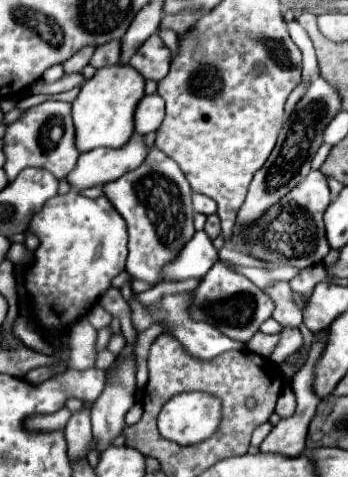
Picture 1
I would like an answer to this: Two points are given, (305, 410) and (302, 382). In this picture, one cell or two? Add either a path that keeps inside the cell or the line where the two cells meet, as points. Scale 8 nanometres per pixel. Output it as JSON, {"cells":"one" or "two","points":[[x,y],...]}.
{"cells":"one","points":[[303,396]]}

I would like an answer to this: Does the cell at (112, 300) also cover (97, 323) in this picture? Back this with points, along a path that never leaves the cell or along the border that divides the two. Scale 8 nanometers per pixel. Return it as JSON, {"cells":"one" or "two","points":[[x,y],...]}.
{"cells":"two","points":[[97,302],[113,318]]}

